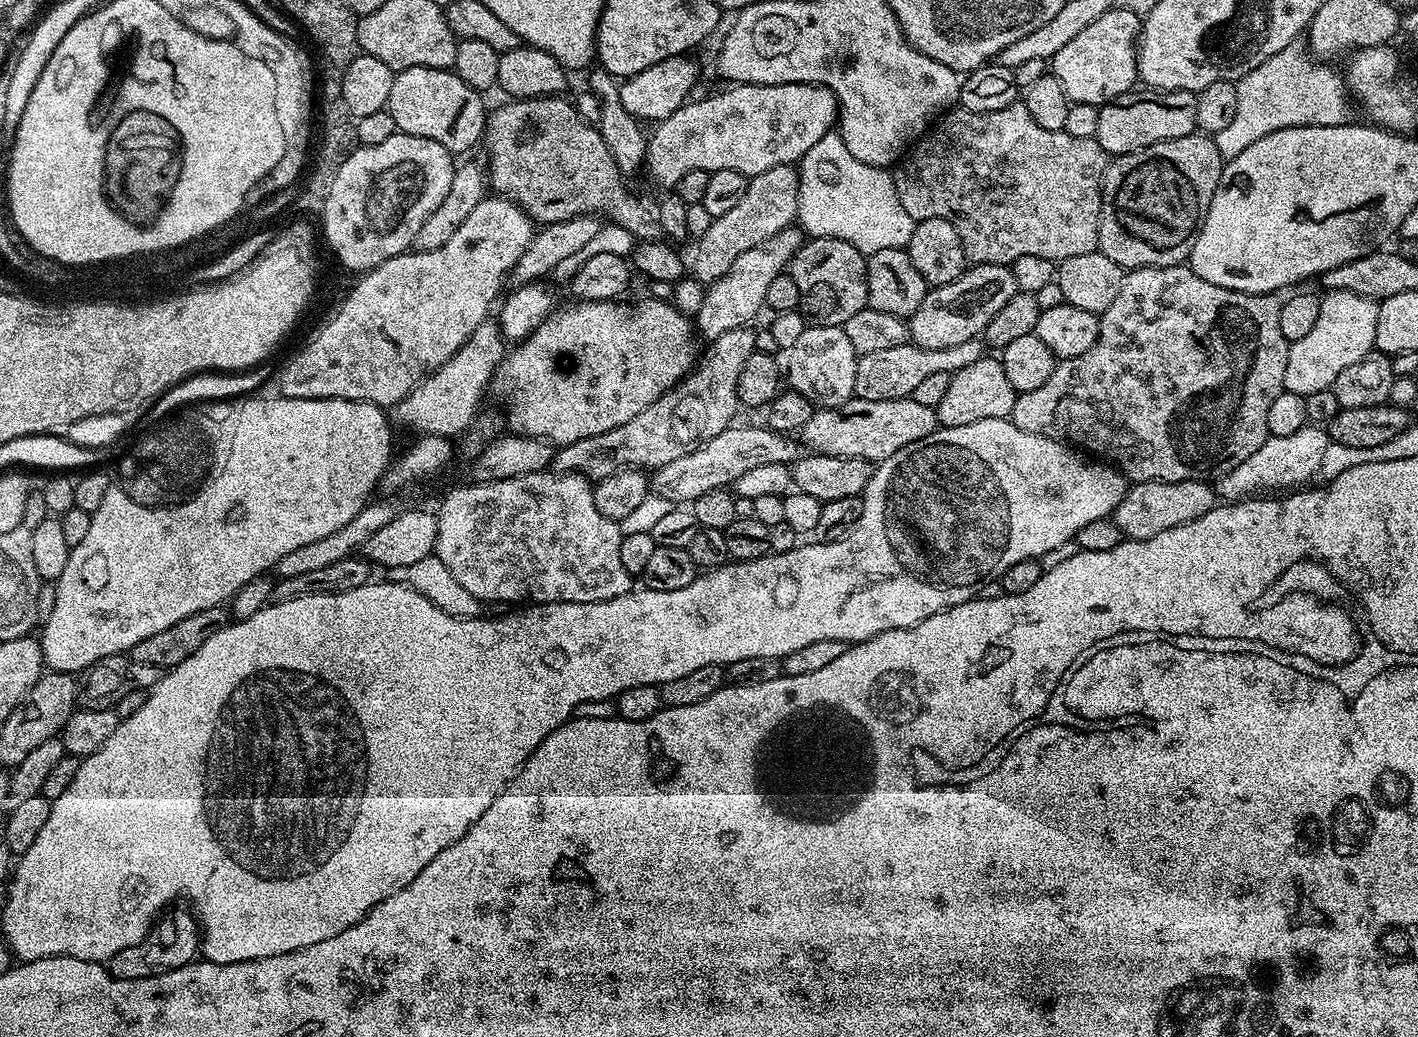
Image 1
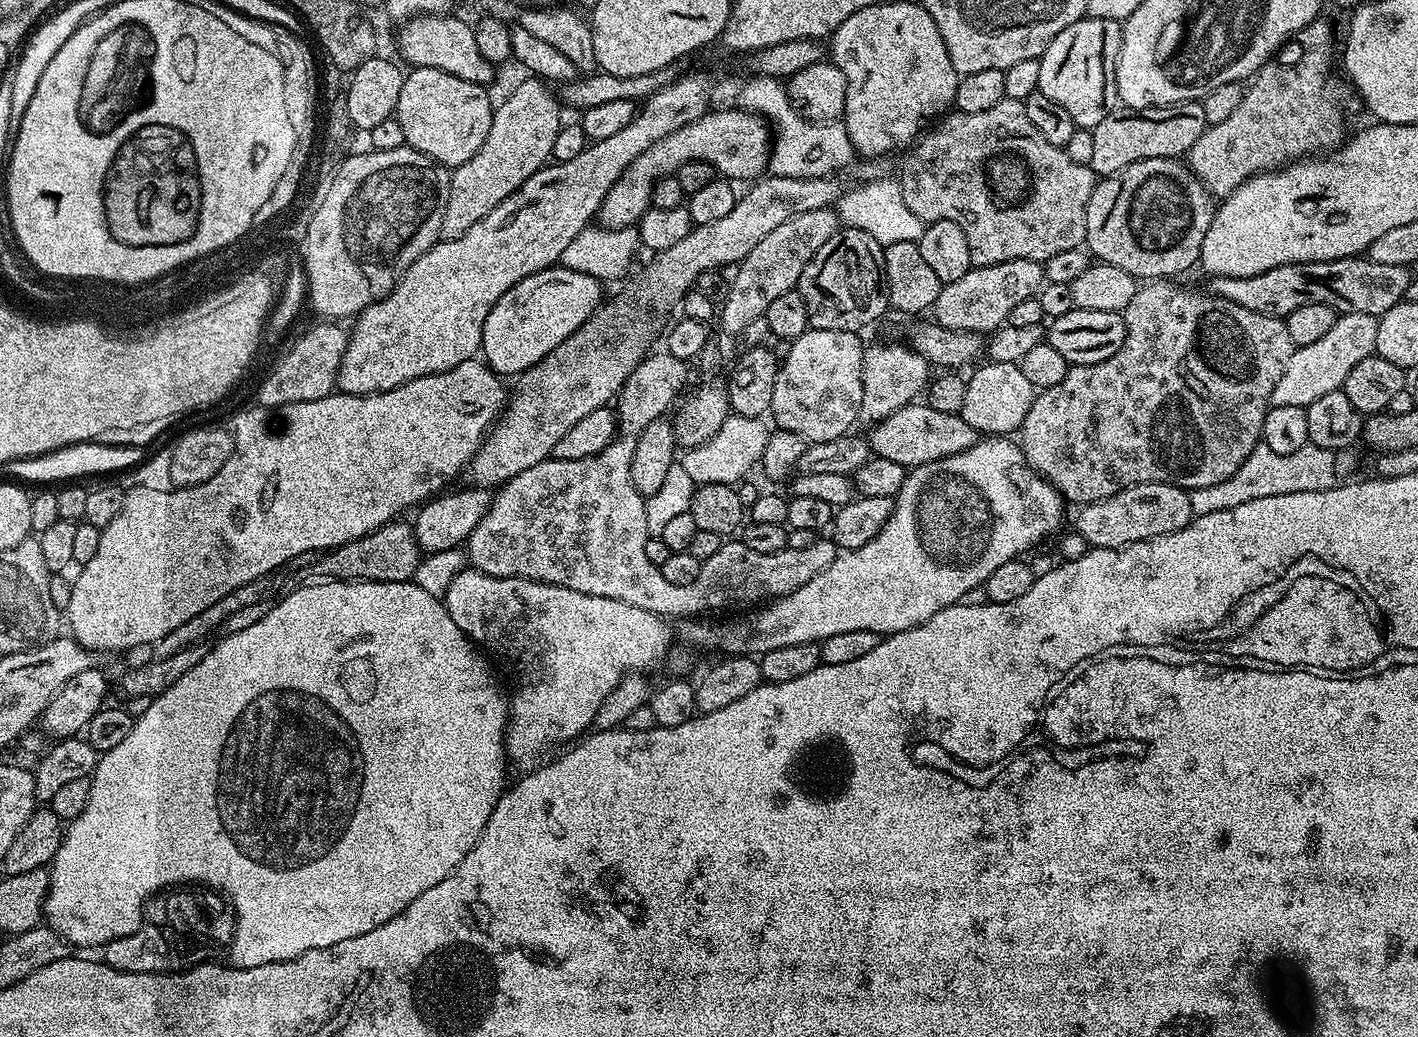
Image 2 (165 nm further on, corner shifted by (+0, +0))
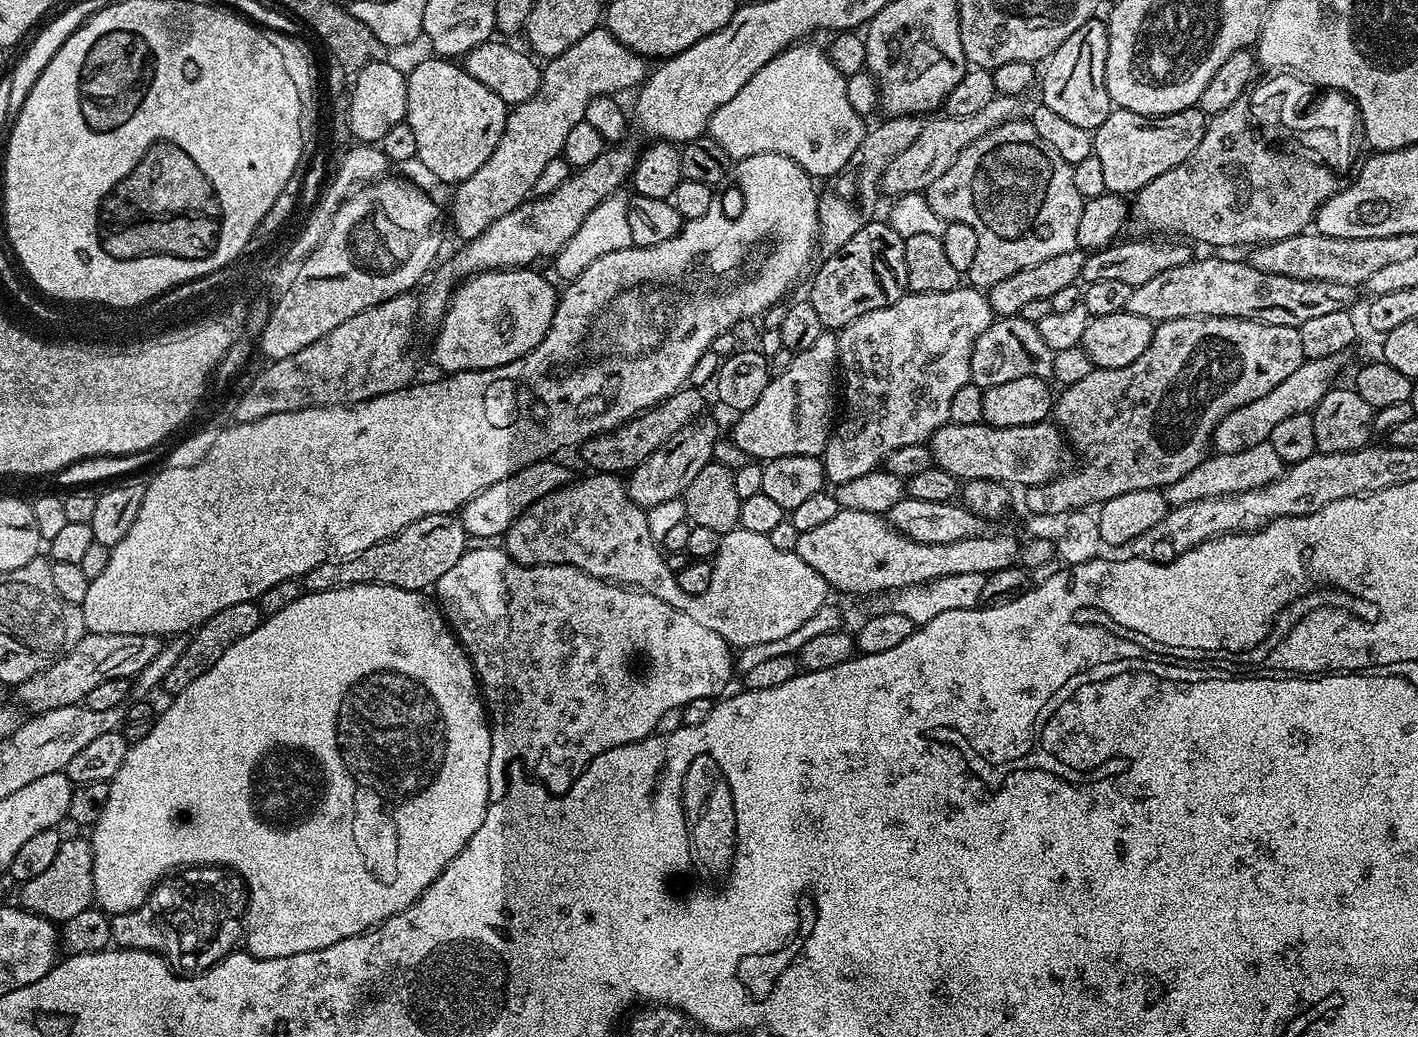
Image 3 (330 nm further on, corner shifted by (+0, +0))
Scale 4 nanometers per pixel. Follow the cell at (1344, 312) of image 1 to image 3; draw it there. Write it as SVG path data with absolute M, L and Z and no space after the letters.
M1335 356L1321 360L1305 360L1286 382L1278 382L1270 394L1262 394L1262 398L1254 398L1254 402L1246 402L1246 406L1238 406L1238 410L1230 410L1226 418L1218 424L1212 435L1212 443L1216 452L1238 454L1238 450L1250 450L1250 446L1258 446L1270 438L1274 426L1278 422L1291 418L1294 414L1312 412L1321 398L1333 387L1332 379L1340 368L1341 361Z

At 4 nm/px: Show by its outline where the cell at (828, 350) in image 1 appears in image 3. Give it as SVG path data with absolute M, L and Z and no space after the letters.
M825 330L809 349L795 353L788 370L771 379L758 402L736 418L730 438L747 457L767 462L778 457L823 455L838 408L834 398L839 363L836 337Z

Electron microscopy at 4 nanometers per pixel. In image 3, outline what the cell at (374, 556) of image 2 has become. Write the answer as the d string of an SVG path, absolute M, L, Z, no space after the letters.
M430 514L426 518L418 518L410 526L406 526L398 534L370 546L370 550L362 550L356 556L350 556L347 560L339 562L327 560L325 564L314 566L308 575L303 577L302 588L304 592L325 592L331 588L339 588L346 584L385 584L386 586L398 586L402 590L421 590L431 589L450 570L458 563L458 558L469 547L470 537L465 532L459 515L456 514Z

